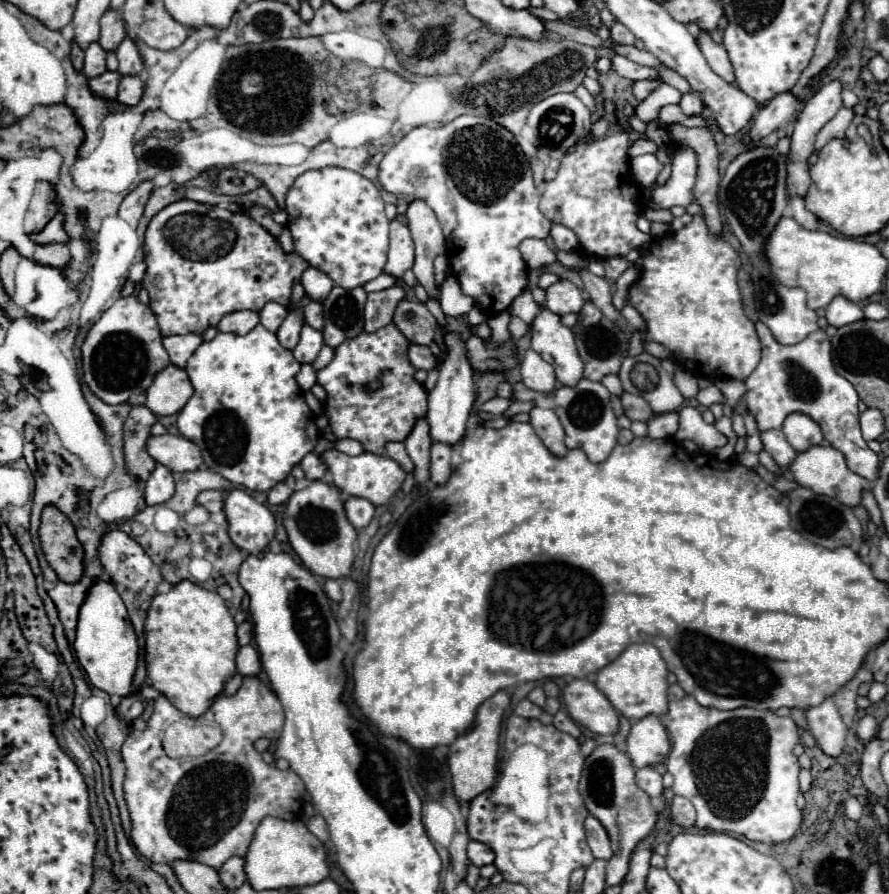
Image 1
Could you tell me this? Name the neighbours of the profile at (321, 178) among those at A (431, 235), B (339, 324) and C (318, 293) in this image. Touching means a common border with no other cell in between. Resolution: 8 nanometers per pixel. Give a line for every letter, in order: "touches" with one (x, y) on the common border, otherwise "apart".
A: apart
B: touches (348, 288)
C: touches (323, 272)

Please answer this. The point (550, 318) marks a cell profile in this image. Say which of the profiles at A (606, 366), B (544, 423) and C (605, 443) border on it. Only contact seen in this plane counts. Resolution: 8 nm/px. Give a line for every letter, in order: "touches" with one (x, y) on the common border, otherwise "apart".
A: touches (578, 352)
B: apart
C: touches (570, 385)

